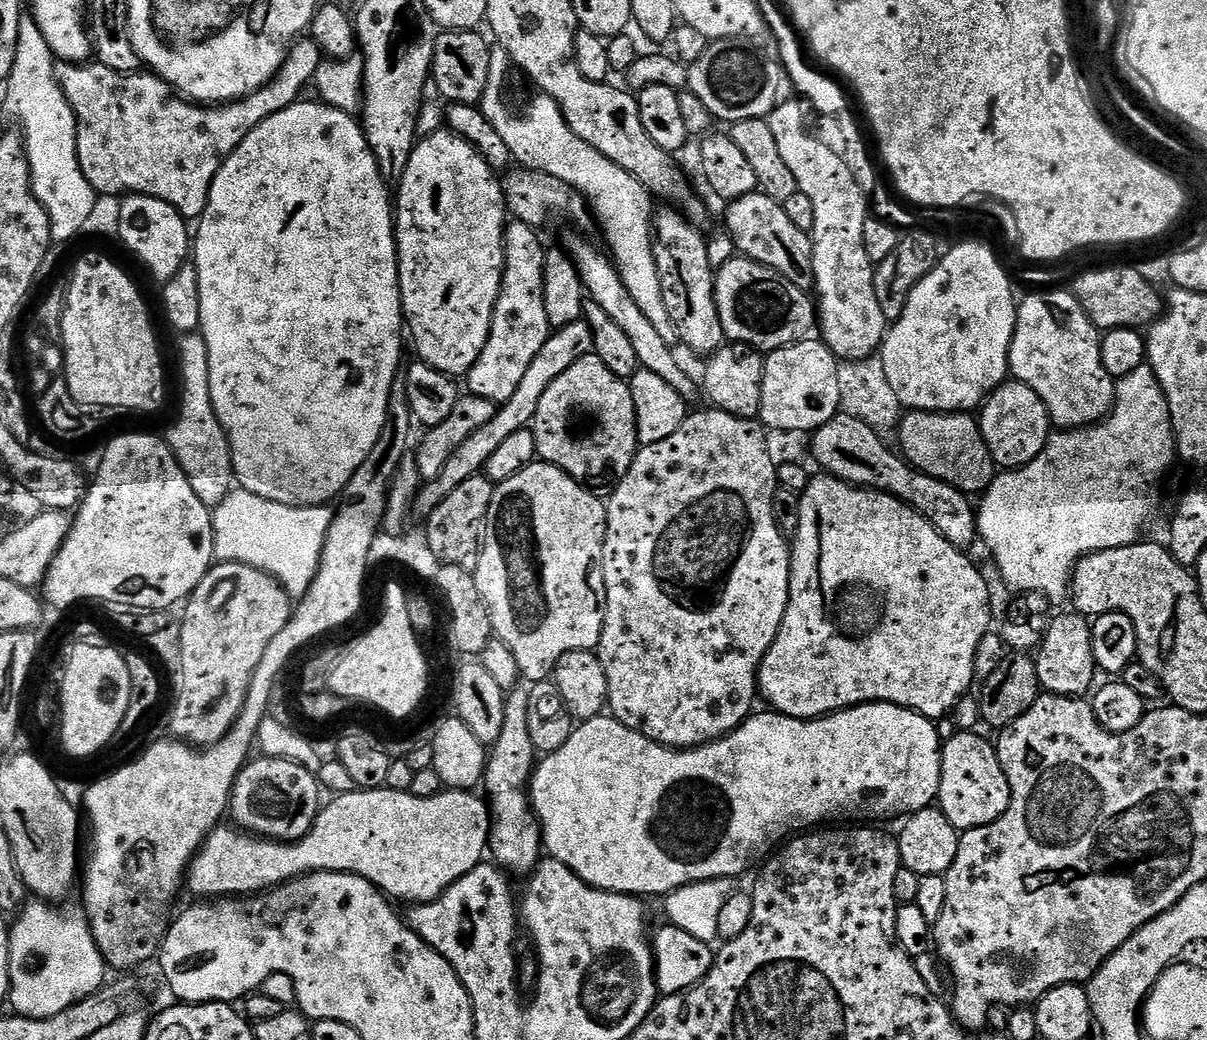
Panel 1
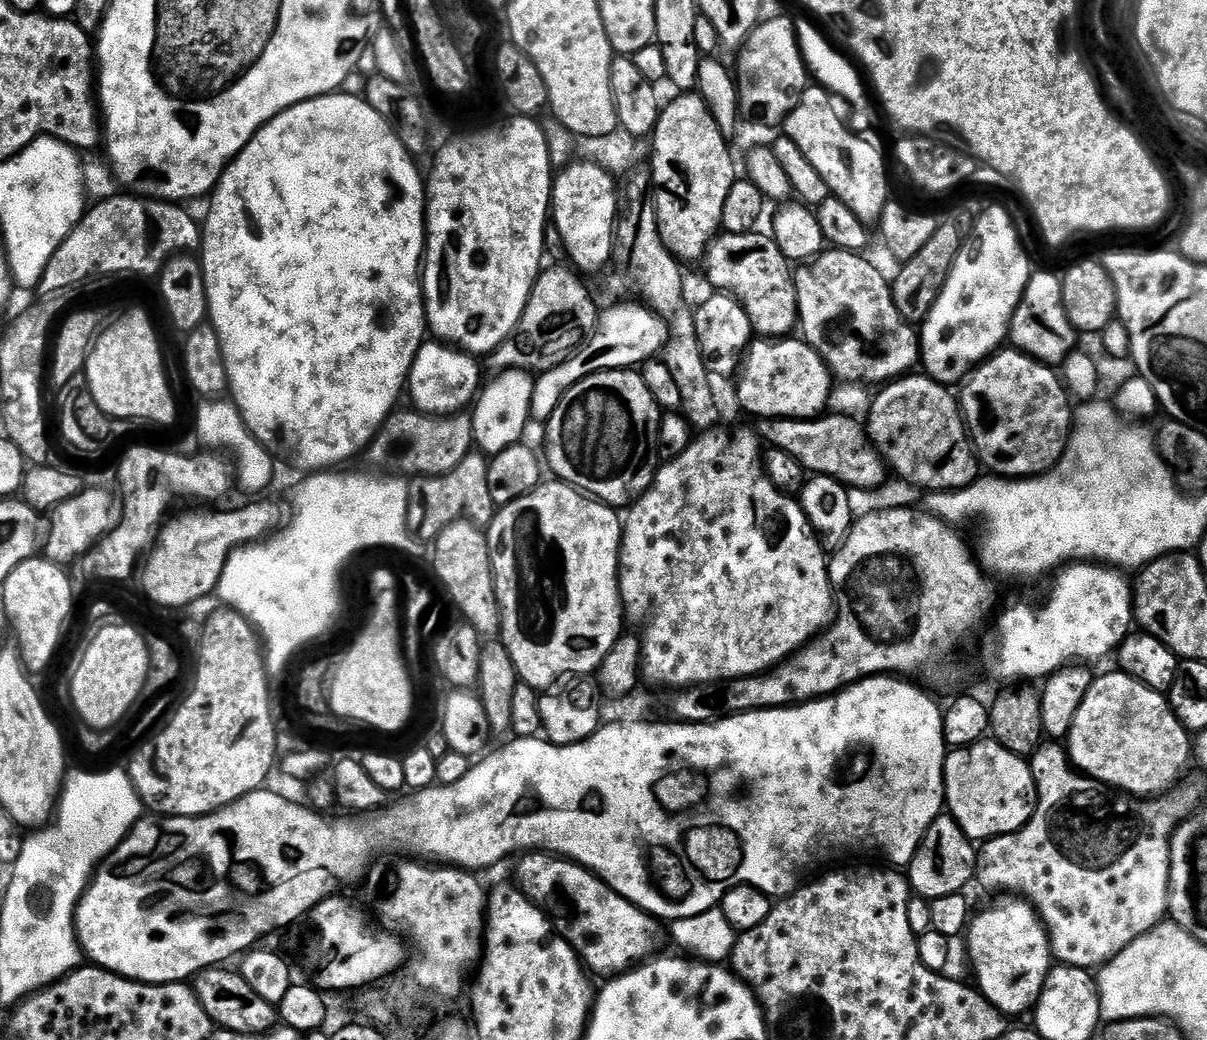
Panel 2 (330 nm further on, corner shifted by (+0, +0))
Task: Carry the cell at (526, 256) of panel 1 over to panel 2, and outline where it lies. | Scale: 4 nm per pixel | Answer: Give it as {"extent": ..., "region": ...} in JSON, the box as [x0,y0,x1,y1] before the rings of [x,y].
{"extent":[470,369,534,456],"region":[[[503,369],[496,375],[481,392],[474,410],[470,412],[473,443],[481,453],[488,456],[496,455],[523,439],[527,431],[526,422],[530,420],[534,386],[531,373],[525,369]]]}

